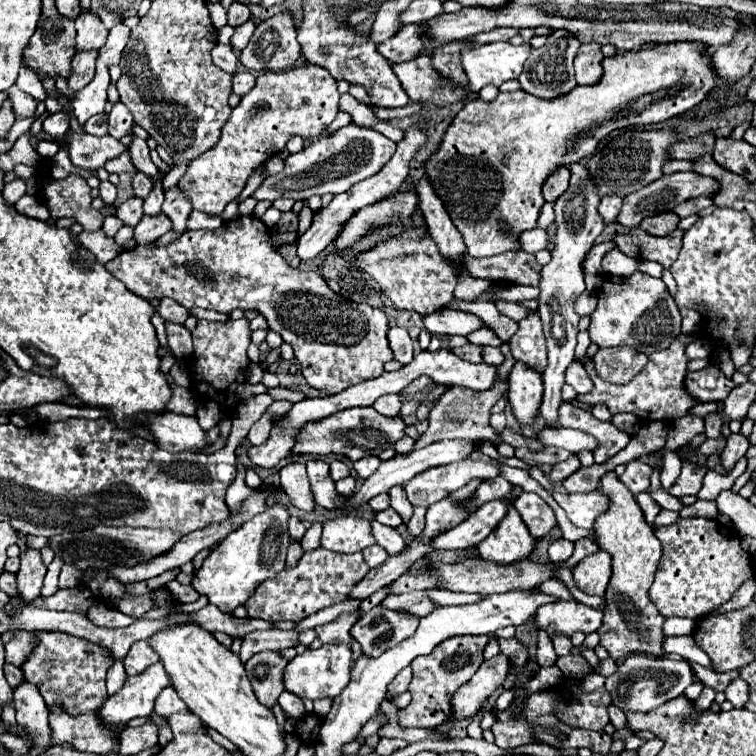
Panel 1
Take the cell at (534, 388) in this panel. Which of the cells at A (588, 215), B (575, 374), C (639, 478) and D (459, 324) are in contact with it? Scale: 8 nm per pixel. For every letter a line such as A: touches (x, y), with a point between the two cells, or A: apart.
A: touches (542, 392)
B: apart
C: apart
D: apart

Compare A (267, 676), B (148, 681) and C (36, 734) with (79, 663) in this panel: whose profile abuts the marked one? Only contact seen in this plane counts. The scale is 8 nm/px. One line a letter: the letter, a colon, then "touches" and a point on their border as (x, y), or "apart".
A: apart
B: touches (105, 701)
C: touches (38, 691)

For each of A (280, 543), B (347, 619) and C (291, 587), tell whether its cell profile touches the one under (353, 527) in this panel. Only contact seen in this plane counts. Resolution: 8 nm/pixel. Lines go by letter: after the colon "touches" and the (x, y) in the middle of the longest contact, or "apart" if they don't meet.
A: apart
B: apart
C: touches (339, 552)

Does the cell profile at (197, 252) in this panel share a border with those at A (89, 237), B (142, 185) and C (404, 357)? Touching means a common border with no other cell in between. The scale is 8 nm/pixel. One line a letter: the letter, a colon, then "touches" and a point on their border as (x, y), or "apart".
A: touches (114, 257)
B: apart
C: touches (388, 342)

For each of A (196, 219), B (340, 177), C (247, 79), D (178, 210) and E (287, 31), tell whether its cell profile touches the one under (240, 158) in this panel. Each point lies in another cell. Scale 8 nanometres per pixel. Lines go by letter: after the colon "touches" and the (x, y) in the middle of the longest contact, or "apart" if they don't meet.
A: touches (206, 213)
B: touches (316, 138)
C: touches (252, 85)
D: touches (186, 196)
E: touches (275, 71)

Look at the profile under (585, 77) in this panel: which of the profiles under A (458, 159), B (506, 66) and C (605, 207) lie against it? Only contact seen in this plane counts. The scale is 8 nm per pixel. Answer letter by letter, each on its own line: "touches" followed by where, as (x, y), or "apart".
A: touches (600, 80)
B: apart
C: apart

